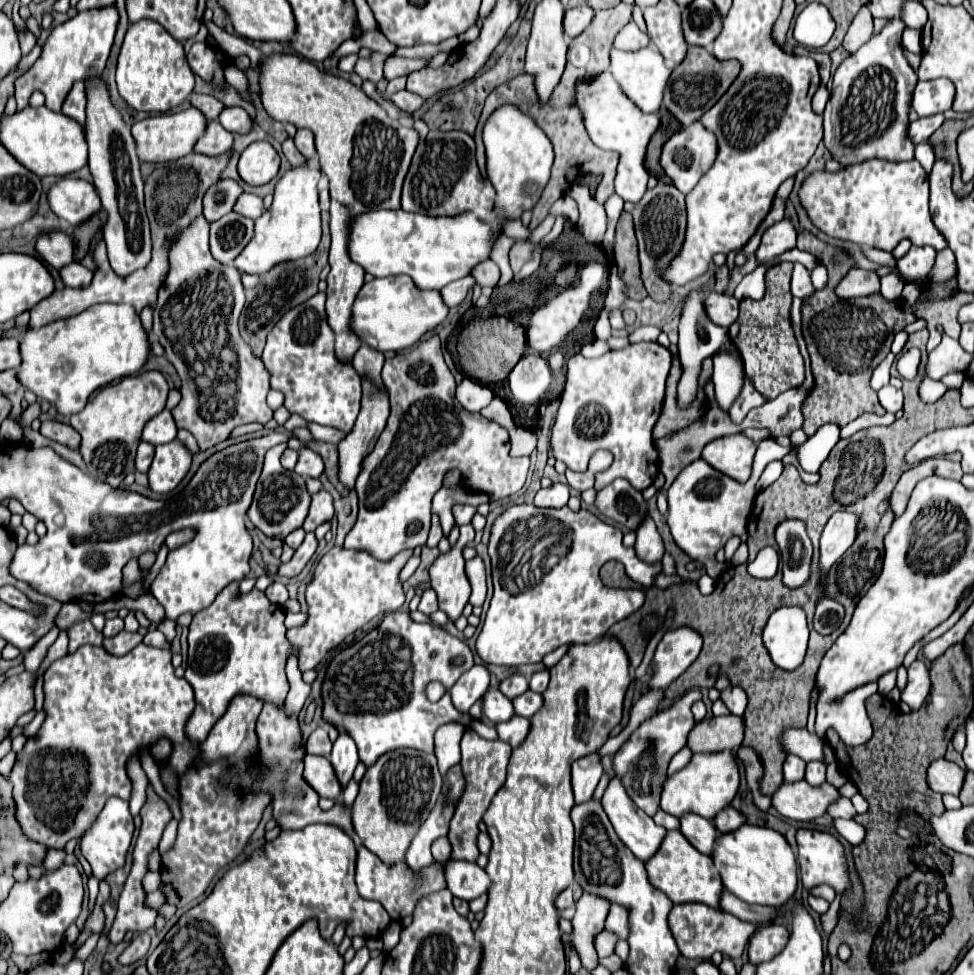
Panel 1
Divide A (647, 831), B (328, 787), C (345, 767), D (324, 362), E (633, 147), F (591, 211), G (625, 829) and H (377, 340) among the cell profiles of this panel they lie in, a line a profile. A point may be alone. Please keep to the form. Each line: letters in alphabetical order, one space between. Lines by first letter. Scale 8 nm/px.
A G
B
C
D
E
F
H

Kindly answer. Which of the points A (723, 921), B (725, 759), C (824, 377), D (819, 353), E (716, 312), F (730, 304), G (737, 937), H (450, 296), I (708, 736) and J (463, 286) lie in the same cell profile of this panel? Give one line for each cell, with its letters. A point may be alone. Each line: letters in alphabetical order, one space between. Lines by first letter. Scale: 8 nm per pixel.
A G
B
C D
E F
H J
I

